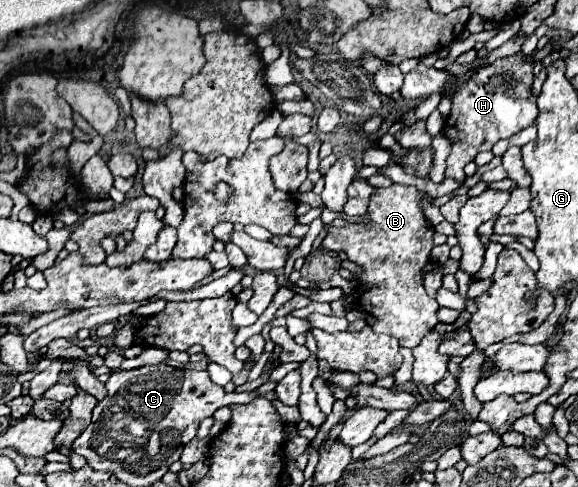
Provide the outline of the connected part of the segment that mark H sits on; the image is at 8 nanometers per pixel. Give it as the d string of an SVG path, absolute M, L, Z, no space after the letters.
M520 52L516 56L496 60L494 64L480 68L478 74L474 74L468 82L460 86L460 90L452 100L452 112L446 118L444 126L444 134L452 142L446 178L462 182L466 178L464 166L472 162L478 152L492 150L492 146L498 140L510 138L516 132L524 130L526 126L534 124L538 108L536 108L536 96L530 94L530 86L534 82L532 68L534 62Z

